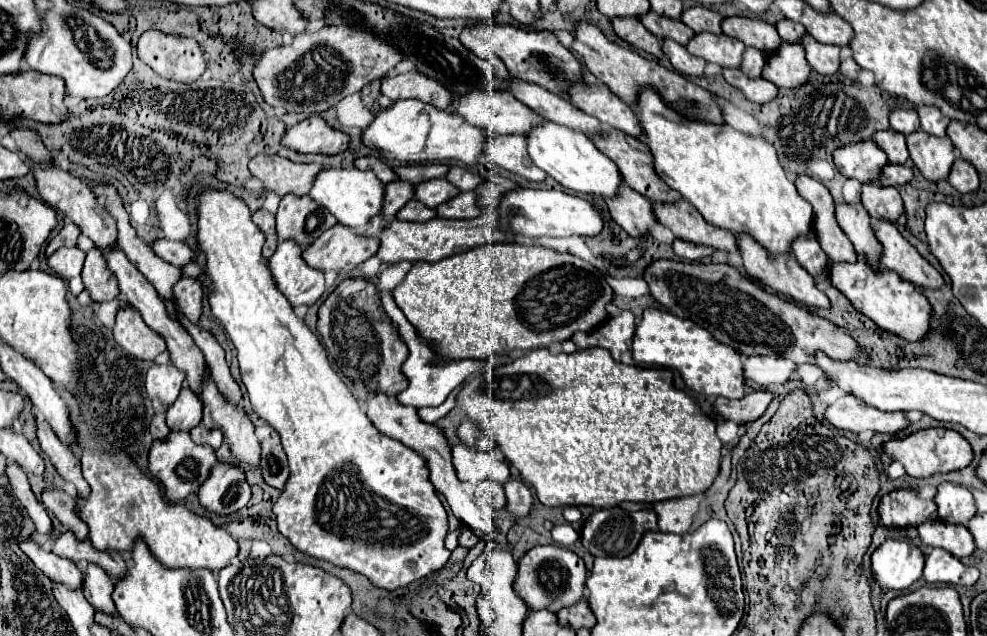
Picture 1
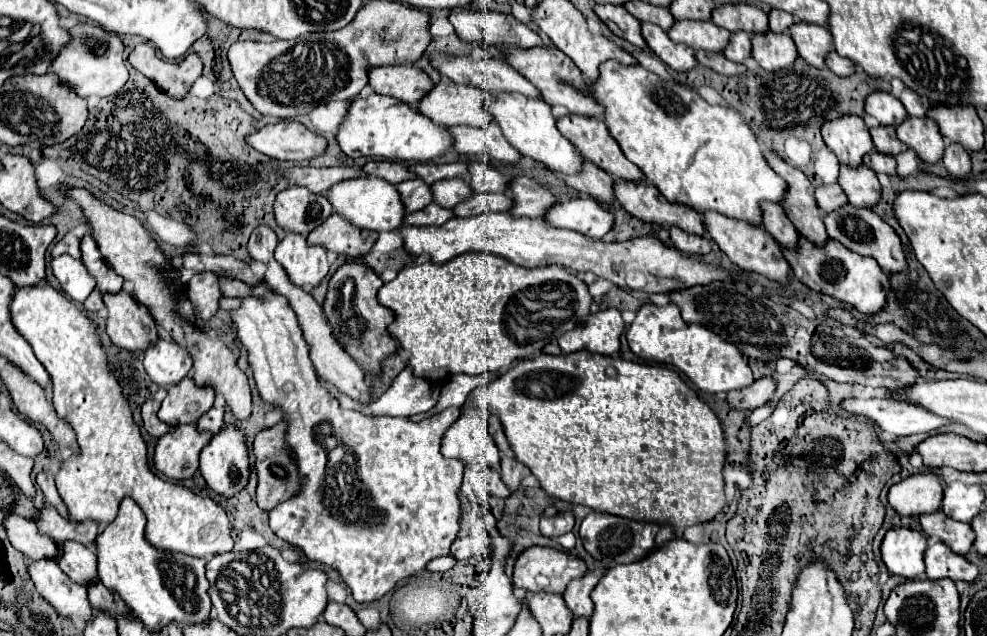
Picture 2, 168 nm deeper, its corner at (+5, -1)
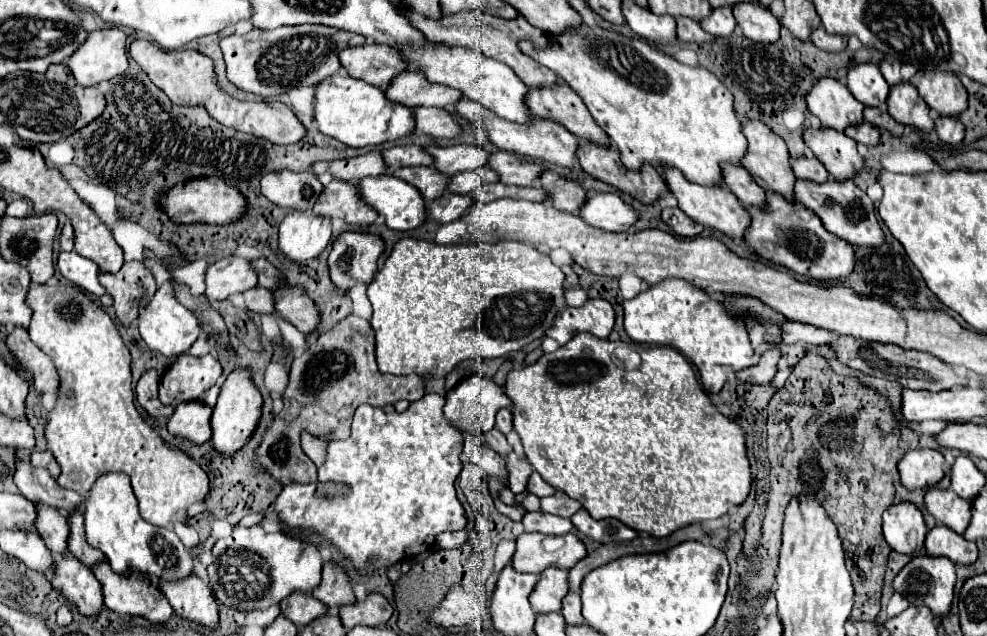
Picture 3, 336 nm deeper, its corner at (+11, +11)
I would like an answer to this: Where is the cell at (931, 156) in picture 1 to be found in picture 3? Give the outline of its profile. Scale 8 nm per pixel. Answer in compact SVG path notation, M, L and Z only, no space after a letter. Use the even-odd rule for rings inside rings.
M910 82L892 86L886 106L888 106L888 114L896 122L904 126L914 126L924 134L930 134L934 130L934 120L930 118L928 104L922 102L918 90Z

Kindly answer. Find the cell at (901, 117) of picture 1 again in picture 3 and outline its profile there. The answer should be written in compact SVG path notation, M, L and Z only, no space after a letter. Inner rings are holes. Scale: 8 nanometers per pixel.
M858 64L848 72L848 90L864 106L882 106L888 98L890 86L884 82L880 68L874 64Z

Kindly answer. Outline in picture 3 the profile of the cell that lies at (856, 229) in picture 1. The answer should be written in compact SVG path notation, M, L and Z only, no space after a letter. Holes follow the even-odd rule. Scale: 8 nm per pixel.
M816 158L794 160L792 170L794 170L798 180L808 180L808 182L826 182L828 180L828 170Z

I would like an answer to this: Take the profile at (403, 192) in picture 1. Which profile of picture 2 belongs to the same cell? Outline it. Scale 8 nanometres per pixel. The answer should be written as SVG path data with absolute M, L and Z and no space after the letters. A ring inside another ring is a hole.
M420 178L400 182L396 188L402 196L402 202L404 202L408 214L422 210L424 206L428 206L432 202L432 188L426 182L422 182Z

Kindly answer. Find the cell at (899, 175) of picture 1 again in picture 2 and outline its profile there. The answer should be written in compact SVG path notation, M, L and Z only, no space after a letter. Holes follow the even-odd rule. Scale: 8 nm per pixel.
M870 152L864 156L864 164L870 166L876 174L884 172L888 176L894 176L896 174L896 160L894 156L888 156L888 154L882 154L882 152Z

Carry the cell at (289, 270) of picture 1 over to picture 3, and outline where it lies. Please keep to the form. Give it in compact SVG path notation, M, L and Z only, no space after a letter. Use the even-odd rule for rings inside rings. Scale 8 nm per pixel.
M290 212L280 224L280 250L294 262L318 258L330 242L330 220L306 212Z

